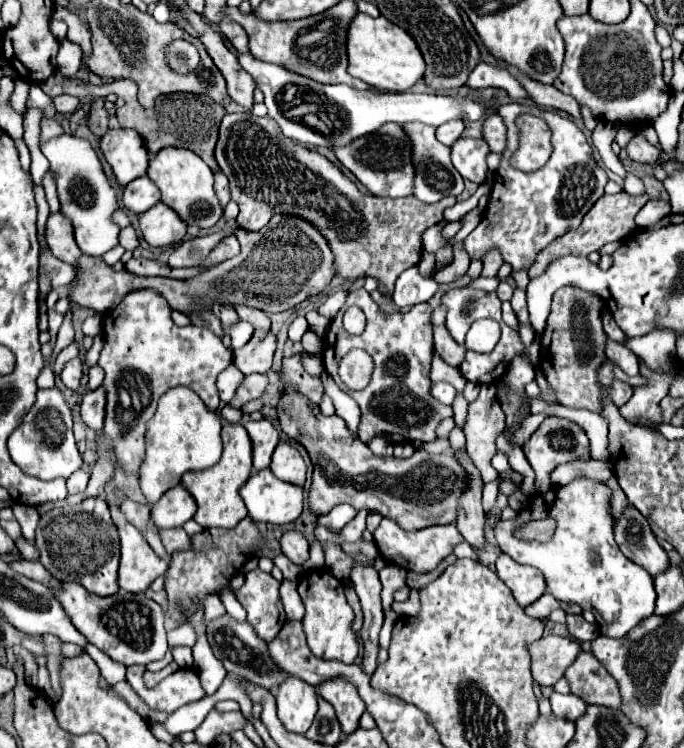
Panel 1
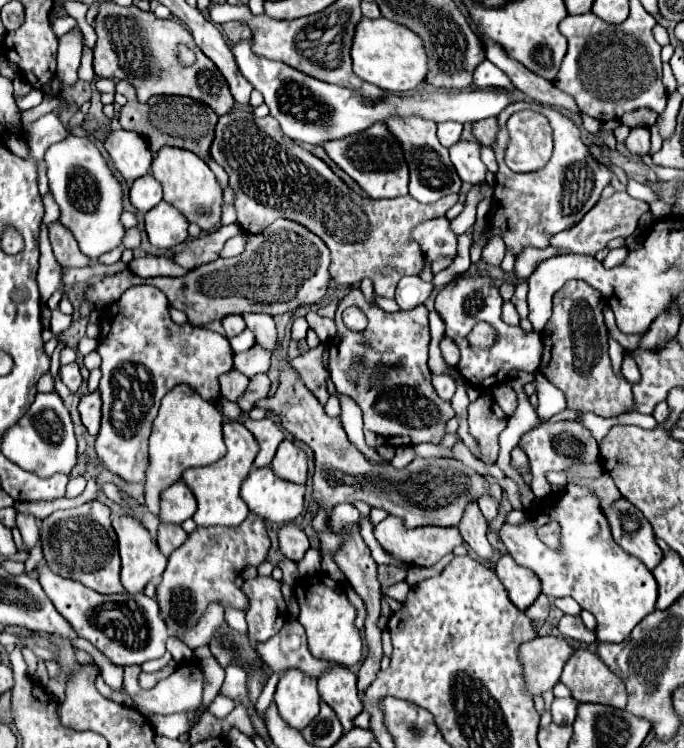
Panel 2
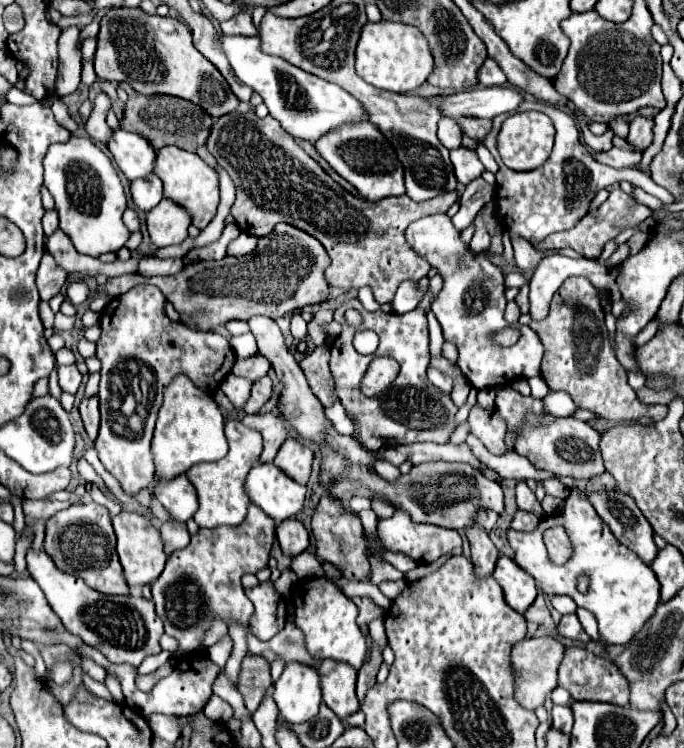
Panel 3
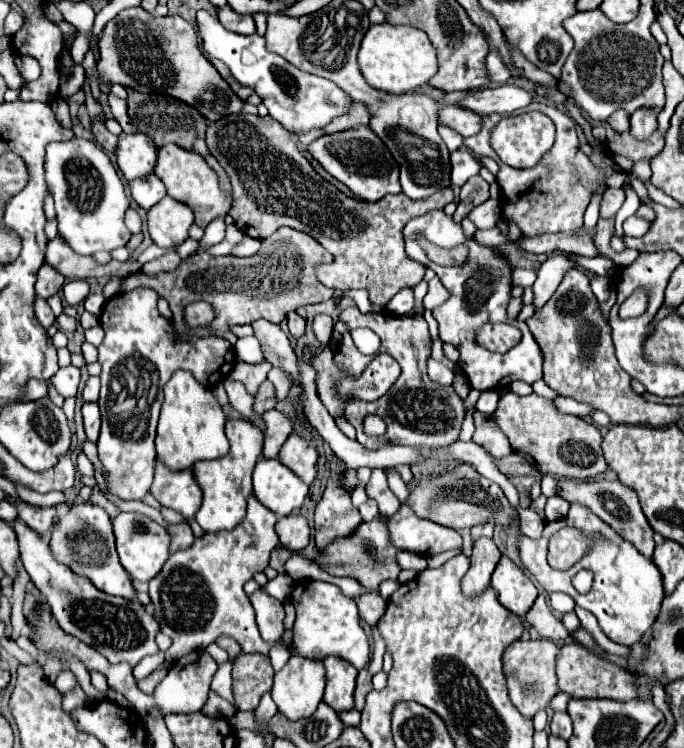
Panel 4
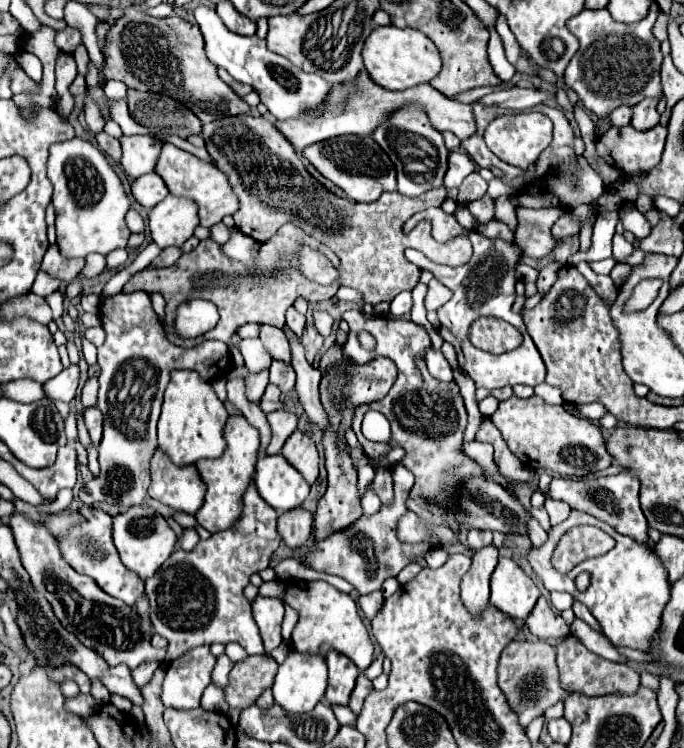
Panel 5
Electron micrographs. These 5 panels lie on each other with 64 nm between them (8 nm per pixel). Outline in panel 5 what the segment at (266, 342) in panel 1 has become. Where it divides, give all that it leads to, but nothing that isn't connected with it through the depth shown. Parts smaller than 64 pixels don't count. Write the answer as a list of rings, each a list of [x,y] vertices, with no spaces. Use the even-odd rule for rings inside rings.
[[[240,366],[240,368],[234,368],[234,370],[230,372],[230,376],[244,376],[248,400],[254,402],[254,404],[260,404],[260,400],[262,400],[262,396],[264,396],[264,390],[266,390],[266,386],[268,386],[268,372],[250,374],[244,366]]]

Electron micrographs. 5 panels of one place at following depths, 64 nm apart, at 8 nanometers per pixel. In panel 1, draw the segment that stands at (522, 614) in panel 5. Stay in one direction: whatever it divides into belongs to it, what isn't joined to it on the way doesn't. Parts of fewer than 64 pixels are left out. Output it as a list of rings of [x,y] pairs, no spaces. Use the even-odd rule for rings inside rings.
[[[508,554],[498,556],[496,572],[498,572],[498,578],[512,590],[514,600],[522,608],[526,608],[528,604],[536,602],[546,590],[544,578],[536,568],[522,566],[522,564],[514,562]]]

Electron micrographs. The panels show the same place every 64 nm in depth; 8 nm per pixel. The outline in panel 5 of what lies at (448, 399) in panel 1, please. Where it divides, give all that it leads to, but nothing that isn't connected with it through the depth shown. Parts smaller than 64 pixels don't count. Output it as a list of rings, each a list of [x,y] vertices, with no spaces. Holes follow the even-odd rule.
[[[430,348],[426,352],[426,364],[428,364],[428,370],[430,370],[430,374],[434,378],[444,380],[444,382],[450,382],[452,380],[452,368],[450,368],[448,360],[444,358],[444,354],[440,350]]]

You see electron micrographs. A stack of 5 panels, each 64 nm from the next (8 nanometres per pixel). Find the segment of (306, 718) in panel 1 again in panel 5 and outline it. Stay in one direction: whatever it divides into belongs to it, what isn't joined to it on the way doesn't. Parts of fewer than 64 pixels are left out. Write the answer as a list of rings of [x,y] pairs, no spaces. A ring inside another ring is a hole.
[[[292,650],[288,654],[288,658],[278,668],[278,674],[276,674],[276,680],[274,680],[274,686],[272,686],[274,702],[280,704],[286,712],[292,712],[292,714],[310,712],[320,702],[320,698],[324,696],[326,682],[328,682],[326,660],[322,656]]]

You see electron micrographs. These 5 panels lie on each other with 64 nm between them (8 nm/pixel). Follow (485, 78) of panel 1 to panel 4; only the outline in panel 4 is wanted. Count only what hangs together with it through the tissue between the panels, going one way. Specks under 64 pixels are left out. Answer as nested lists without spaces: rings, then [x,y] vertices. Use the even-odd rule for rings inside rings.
[[[492,50],[492,52],[486,56],[486,66],[488,66],[490,80],[492,80],[494,84],[506,84],[506,82],[512,78],[510,68],[504,64],[500,52],[496,52],[496,50]]]

